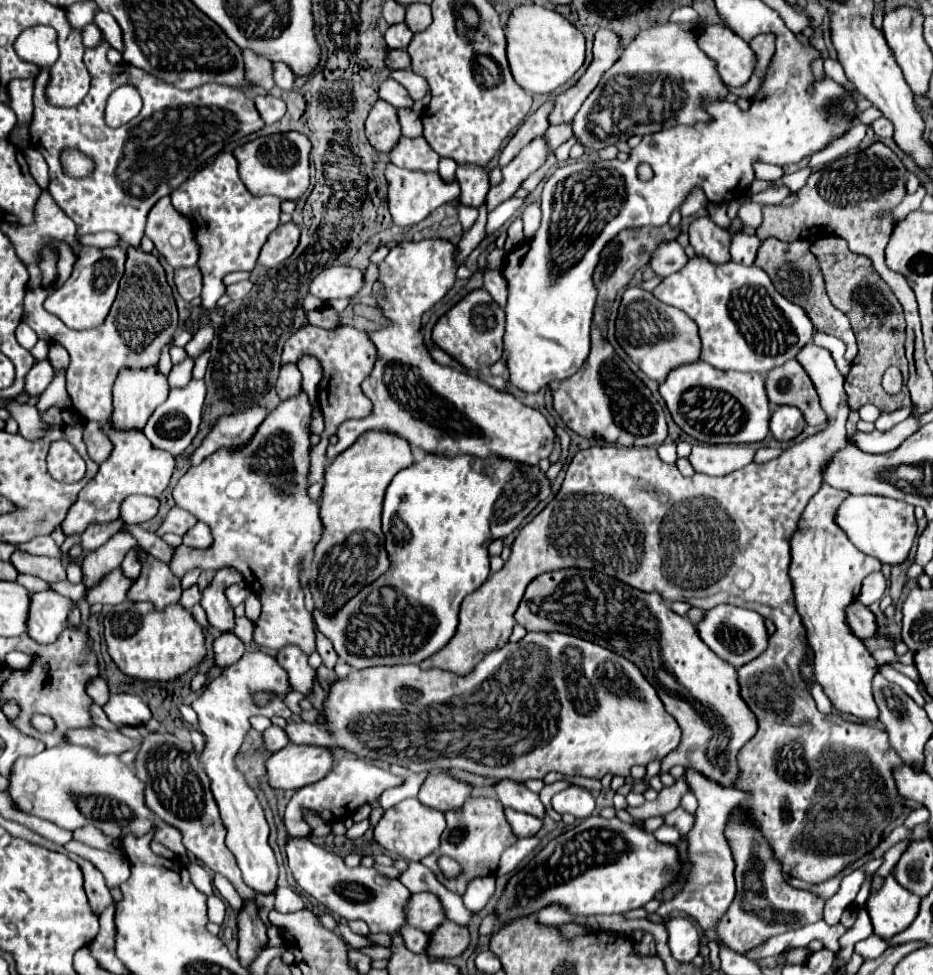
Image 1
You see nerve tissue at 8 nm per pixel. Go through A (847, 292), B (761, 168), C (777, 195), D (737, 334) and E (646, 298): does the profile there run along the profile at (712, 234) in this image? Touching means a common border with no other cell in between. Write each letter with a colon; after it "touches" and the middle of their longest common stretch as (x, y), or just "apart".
A: apart
B: apart
C: apart
D: touches (711, 260)
E: apart

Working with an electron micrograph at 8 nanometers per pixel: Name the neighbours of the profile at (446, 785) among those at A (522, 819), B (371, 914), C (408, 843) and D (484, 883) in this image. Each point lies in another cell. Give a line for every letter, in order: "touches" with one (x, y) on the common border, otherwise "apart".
A: apart
B: apart
C: touches (429, 806)
D: apart

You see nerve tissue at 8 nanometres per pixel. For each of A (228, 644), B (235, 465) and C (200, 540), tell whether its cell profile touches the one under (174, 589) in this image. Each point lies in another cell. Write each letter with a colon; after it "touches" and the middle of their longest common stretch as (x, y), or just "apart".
A: apart
B: touches (172, 573)
C: apart

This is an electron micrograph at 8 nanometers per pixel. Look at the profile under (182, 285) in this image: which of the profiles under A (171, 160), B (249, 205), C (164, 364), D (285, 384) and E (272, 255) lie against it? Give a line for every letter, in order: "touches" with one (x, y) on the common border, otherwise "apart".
A: apart
B: touches (201, 279)
C: apart
D: apart
E: apart

